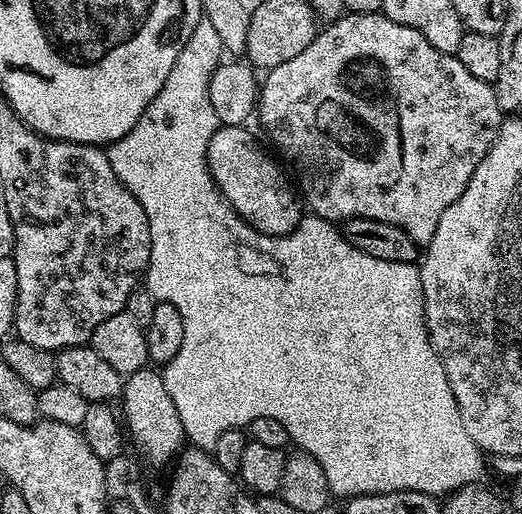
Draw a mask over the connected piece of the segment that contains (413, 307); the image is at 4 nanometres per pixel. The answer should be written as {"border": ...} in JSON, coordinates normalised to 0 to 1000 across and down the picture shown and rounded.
{"border":[[[389,35],[375,58],[368,58],[368,74],[360,74],[352,97],[345,97],[337,128],[330,128],[322,152],[314,152],[307,183],[299,183],[284,214],[268,222],[268,237],[261,237],[261,245],[253,245],[253,253],[245,253],[238,268],[230,268],[207,288],[215,331],[222,331],[222,346],[230,346],[230,354],[261,385],[261,393],[268,393],[287,434],[287,516],[276,539],[276,558],[295,574],[297,586],[337,595],[337,603],[345,603],[345,619],[352,619],[352,665],[345,665],[337,696],[316,708],[308,726],[314,751],[322,751],[322,768],[345,804],[345,821],[352,827],[358,858],[397,879],[402,868],[421,854],[421,844],[435,837],[469,835],[483,821],[490,821],[490,813],[529,813],[529,821],[538,821],[544,837],[552,837],[557,858],[577,877],[613,899],[613,914],[621,914],[632,963],[640,969],[745,957],[803,957],[833,969],[852,969],[875,949],[918,940],[925,932],[923,916],[933,916],[935,903],[923,874],[912,868],[912,860],[904,860],[904,852],[897,852],[897,837],[889,837],[889,813],[881,813],[866,751],[858,751],[851,712],[843,712],[843,696],[828,681],[812,619],[803,516],[762,510],[762,518],[747,518],[759,533],[755,576],[636,576],[636,533],[644,518],[667,510],[667,502],[674,502],[678,490],[663,482],[663,461],[634,430],[586,416],[552,455],[506,455],[481,444],[475,430],[433,389],[433,379],[418,368],[410,340],[402,337],[402,317],[395,313],[395,302],[414,247],[406,198],[400,196],[402,142],[416,136],[427,109],[429,95],[420,62],[406,51],[406,43]]]}

